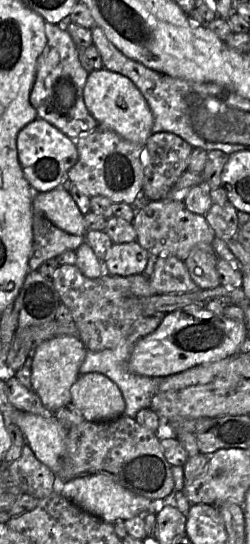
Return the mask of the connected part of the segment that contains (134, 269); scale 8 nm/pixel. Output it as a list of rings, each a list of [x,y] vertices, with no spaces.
[[[137,241],[113,243],[102,262],[109,275],[129,276],[142,274],[149,259],[149,253]]]

